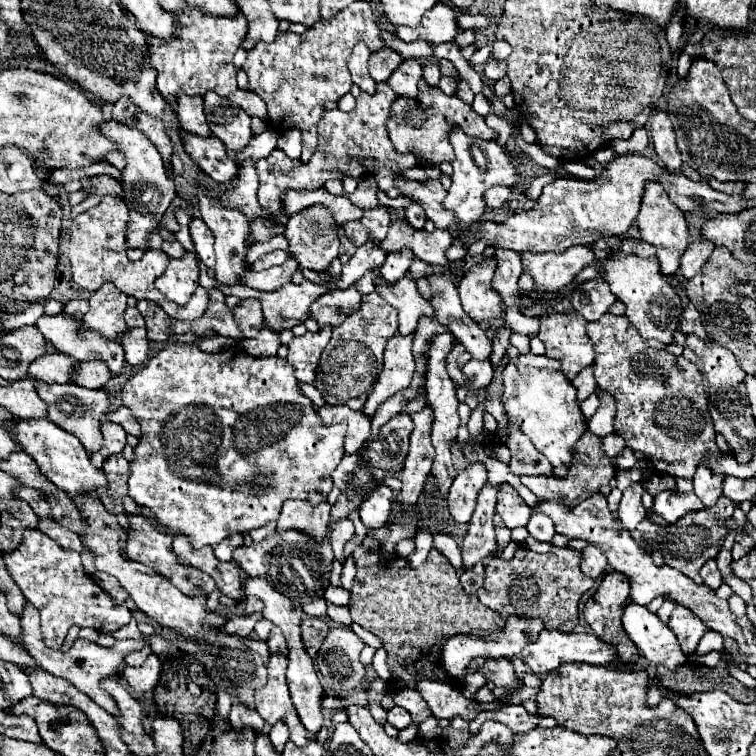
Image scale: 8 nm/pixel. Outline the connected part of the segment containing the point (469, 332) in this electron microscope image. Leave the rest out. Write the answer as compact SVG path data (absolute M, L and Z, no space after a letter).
M438 271L426 273L424 277L432 289L430 303L434 307L438 323L450 329L474 359L490 359L492 343L486 337L486 331L478 323L470 321L470 317L466 317L454 283L450 283Z

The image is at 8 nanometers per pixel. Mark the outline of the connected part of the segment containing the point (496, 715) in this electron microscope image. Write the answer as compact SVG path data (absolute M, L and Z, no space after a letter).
M506 705L498 711L480 711L472 721L470 721L470 733L478 733L482 723L486 719L492 721L500 721L502 725L506 725L512 733L526 733L530 729L534 729L540 721L538 715L528 715L526 709L522 705Z

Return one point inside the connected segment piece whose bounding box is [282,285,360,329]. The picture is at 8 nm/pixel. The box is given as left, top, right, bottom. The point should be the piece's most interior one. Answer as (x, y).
(331, 310)

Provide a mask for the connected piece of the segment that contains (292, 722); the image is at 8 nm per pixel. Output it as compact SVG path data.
M282 653L270 655L270 661L266 665L268 683L256 689L256 711L264 721L284 721L290 729L290 739L296 745L306 745L306 729L302 729L302 721L298 721L298 713L294 713L294 705L290 701L286 665L288 659Z

